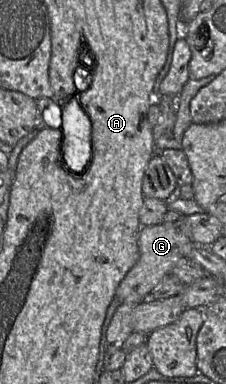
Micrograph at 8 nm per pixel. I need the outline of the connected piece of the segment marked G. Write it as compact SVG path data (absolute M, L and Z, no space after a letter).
M163 222L158 225L142 226L138 237L138 246L140 251L139 259L128 271L116 290L116 296L122 303L139 304L148 300L150 298L150 294L162 279L165 276L172 274L172 270L177 262L182 257L190 256L194 243L179 228L175 227L174 224Z

